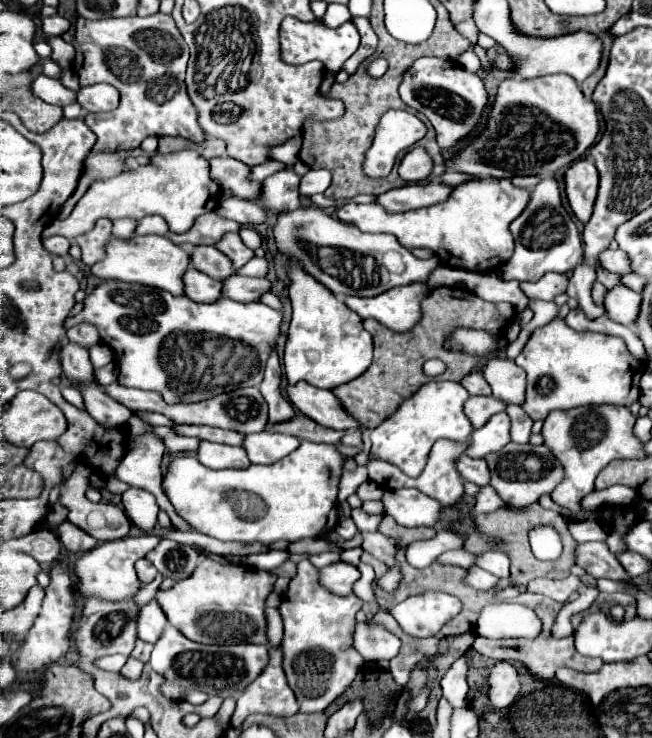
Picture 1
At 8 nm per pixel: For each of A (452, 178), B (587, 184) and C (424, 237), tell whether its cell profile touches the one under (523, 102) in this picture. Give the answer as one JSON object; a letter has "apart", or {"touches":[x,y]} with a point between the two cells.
{"A":{"touches":[463,172]},"B":{"touches":[577,159]},"C":{"touches":[492,177]}}

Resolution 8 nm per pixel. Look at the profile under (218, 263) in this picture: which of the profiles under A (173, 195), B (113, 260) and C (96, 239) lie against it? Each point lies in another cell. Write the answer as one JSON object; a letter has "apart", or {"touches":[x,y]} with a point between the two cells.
{"A":"apart","B":{"touches":[190,258]},"C":"apart"}

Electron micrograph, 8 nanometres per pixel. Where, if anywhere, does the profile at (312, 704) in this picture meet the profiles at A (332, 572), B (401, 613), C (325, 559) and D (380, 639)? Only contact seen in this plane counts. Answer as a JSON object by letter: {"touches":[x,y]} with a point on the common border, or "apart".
{"A":{"touches":[328,587]},"B":"apart","C":{"touches":[313,563]},"D":{"touches":[355,647]}}

